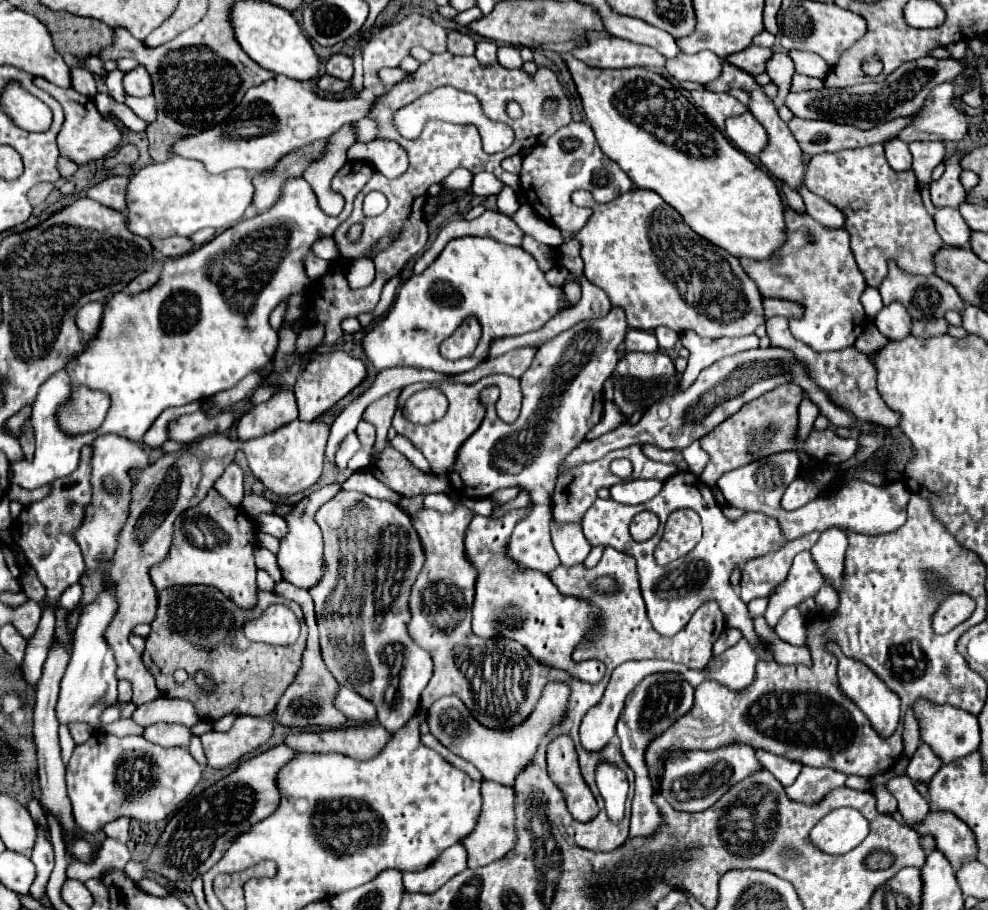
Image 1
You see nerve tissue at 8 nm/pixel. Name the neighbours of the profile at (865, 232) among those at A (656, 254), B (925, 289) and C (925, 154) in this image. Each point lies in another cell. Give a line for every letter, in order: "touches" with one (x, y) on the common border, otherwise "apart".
A: apart
B: touches (901, 269)
C: touches (915, 176)

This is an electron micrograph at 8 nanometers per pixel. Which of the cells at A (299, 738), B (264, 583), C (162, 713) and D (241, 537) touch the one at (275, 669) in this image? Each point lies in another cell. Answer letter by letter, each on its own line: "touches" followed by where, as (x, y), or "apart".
A: apart
B: touches (266, 591)
C: touches (186, 700)
D: touches (219, 591)

